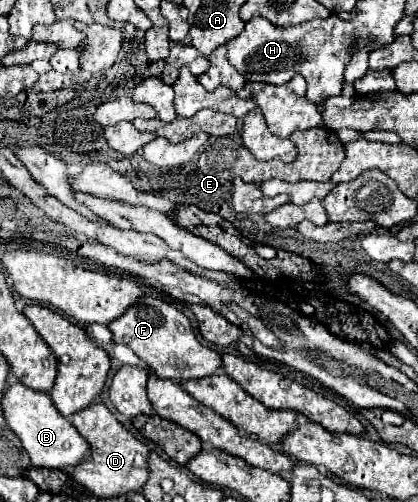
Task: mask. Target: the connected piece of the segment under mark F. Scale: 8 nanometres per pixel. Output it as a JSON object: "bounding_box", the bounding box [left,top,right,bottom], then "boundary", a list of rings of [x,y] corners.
{"bounding_box":[109,295,223,383],"boundary":[[[145,295],[143,301],[137,301],[135,307],[127,309],[123,317],[111,321],[109,329],[113,333],[115,343],[127,345],[161,379],[171,379],[175,383],[203,379],[215,375],[223,367],[221,353],[199,343],[185,313],[161,299]]]}

